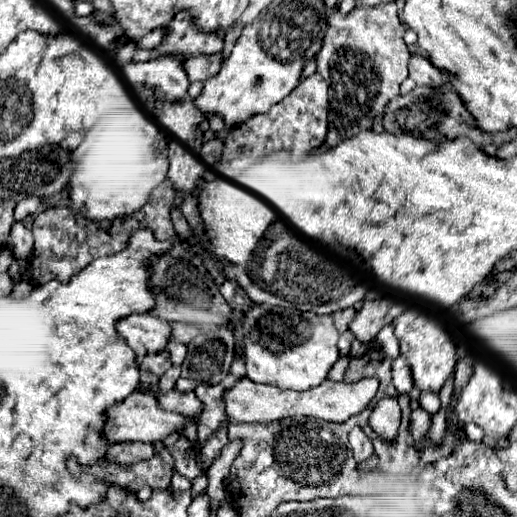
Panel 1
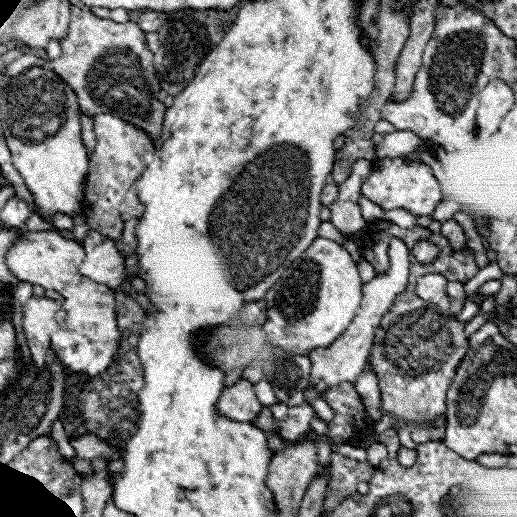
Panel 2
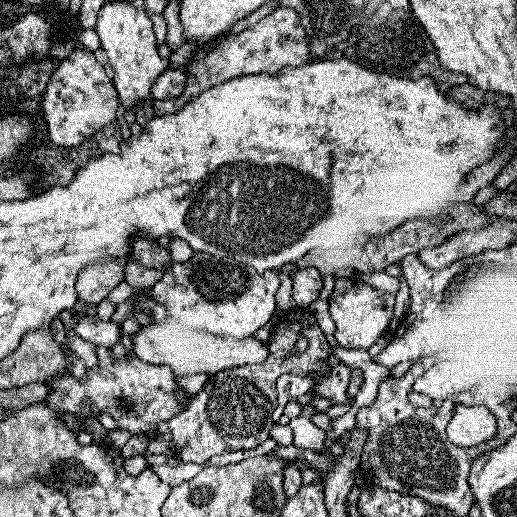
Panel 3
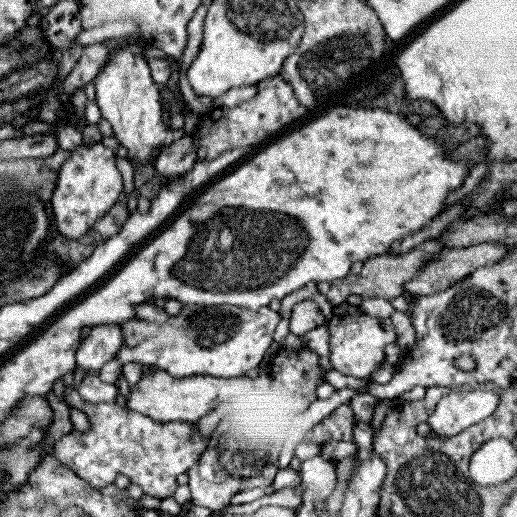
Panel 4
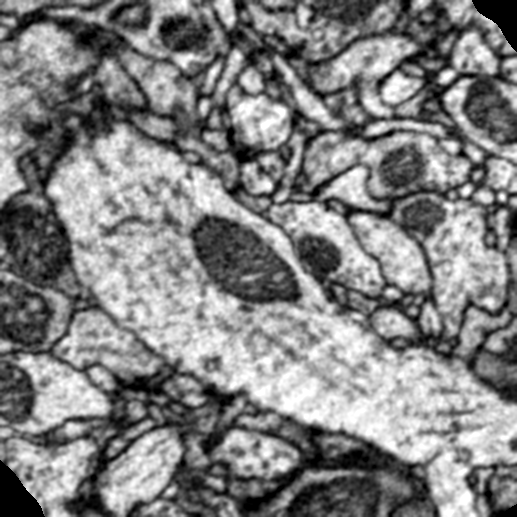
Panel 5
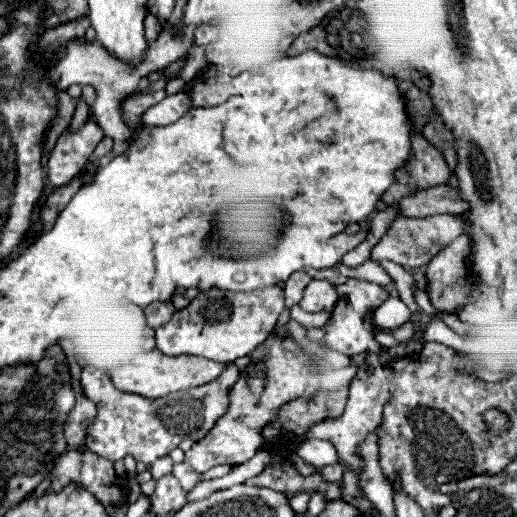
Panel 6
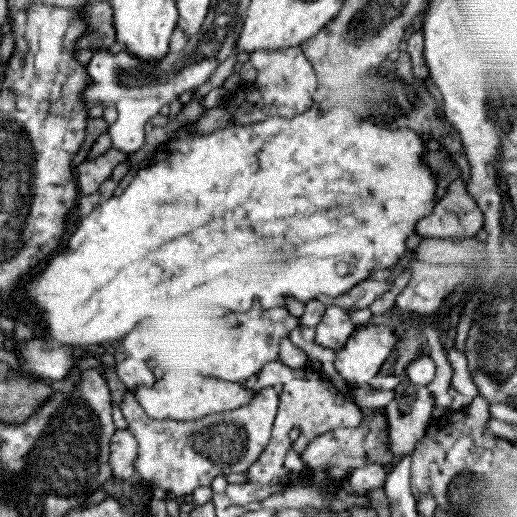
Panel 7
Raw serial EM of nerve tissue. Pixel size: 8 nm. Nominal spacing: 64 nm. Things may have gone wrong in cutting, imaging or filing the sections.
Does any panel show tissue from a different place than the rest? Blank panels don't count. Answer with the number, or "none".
none

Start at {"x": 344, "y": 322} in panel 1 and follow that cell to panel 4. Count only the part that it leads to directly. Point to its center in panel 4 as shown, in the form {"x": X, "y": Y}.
{"x": 284, "y": 338}

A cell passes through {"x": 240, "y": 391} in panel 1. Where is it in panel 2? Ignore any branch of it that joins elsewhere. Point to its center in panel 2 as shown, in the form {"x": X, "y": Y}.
{"x": 346, "y": 358}

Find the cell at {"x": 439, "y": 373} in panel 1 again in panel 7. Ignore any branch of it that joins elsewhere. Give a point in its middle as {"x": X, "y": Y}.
{"x": 369, "y": 348}

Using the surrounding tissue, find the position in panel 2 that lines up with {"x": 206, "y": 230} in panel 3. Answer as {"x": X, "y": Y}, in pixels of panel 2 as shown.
{"x": 253, "y": 277}

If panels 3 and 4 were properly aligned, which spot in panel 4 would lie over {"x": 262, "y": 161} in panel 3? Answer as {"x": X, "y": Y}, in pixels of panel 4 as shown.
{"x": 252, "y": 202}

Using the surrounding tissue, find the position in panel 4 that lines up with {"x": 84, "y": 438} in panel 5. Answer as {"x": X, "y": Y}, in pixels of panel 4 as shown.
{"x": 183, "y": 47}

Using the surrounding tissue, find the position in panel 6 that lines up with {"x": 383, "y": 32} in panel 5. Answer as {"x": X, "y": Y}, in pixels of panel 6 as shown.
{"x": 381, "y": 468}

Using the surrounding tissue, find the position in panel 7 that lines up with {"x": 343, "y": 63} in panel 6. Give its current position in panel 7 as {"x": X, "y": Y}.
{"x": 378, "y": 123}

